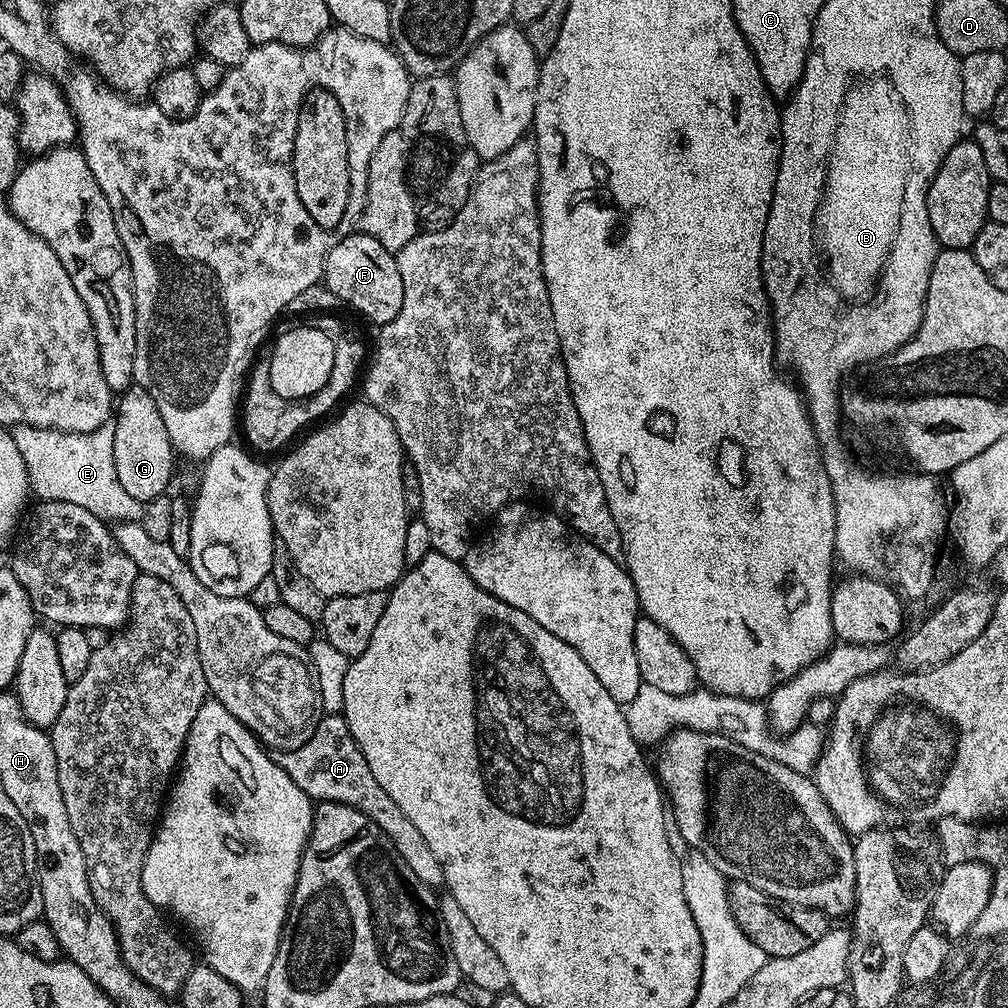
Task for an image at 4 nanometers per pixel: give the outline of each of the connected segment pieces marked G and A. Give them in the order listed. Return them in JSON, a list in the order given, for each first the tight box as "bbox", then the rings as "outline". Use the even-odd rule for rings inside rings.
[{"bbox":[114,383,174,502],"outline":[[[133,383],[119,397],[114,408],[114,470],[118,470],[118,482],[122,482],[134,499],[145,502],[165,495],[172,480],[172,456],[174,449],[170,434],[162,423],[162,414],[154,406],[154,398]]]},{"bbox":[278,714,444,890],"outline":[[[324,714],[321,715],[318,726],[314,734],[302,746],[298,746],[289,752],[281,752],[278,756],[282,770],[302,786],[302,790],[312,799],[313,802],[342,802],[346,806],[354,806],[354,810],[362,810],[386,838],[402,854],[402,862],[418,874],[418,878],[429,888],[436,890],[444,883],[442,866],[438,858],[434,858],[434,850],[426,846],[426,838],[422,838],[422,833],[415,828],[414,822],[402,814],[402,809],[382,790],[382,785],[378,783],[378,778],[374,778],[374,773],[370,771],[370,766],[366,766],[366,758],[354,742],[354,734],[350,734],[350,726],[346,726],[343,715]]]}]

